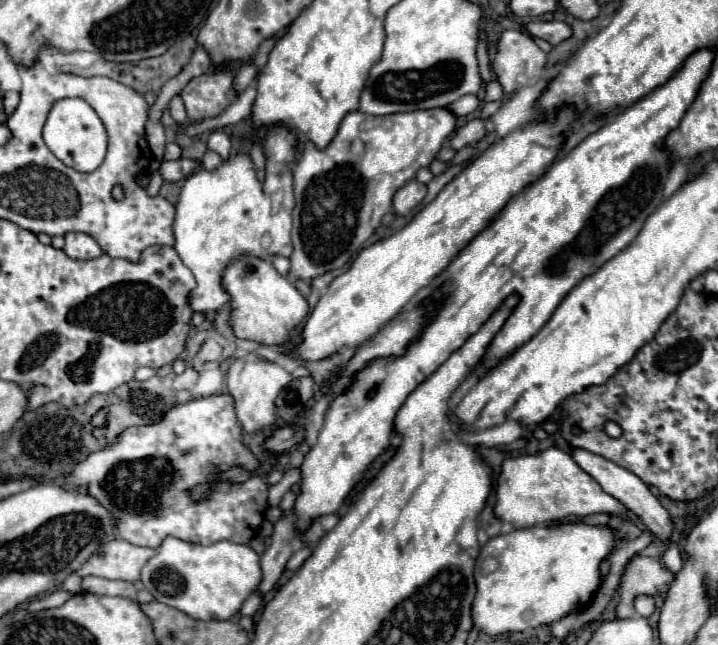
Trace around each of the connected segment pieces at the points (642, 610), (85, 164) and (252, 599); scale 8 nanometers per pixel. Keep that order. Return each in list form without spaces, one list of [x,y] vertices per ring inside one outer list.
[[[642,594],[642,596],[636,596],[634,598],[634,606],[636,606],[636,612],[640,614],[640,616],[644,616],[644,618],[648,618],[652,612],[654,612],[654,598],[652,596],[646,596],[646,594]]]
[[[62,98],[62,100],[58,100],[48,114],[42,138],[44,138],[44,144],[50,148],[50,152],[60,162],[74,168],[76,172],[96,170],[106,156],[106,144],[108,144],[106,128],[102,124],[102,120],[98,118],[98,114],[94,112],[94,108],[82,98]]]
[[[252,592],[252,594],[248,596],[248,600],[244,602],[240,614],[242,614],[242,616],[252,616],[252,614],[260,608],[262,600],[264,600],[264,594],[262,594],[262,592]]]

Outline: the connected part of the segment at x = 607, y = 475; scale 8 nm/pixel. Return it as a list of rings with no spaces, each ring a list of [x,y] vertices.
[[[574,448],[574,450],[572,450],[572,458],[576,460],[576,464],[578,464],[584,472],[588,472],[588,474],[602,486],[604,492],[608,492],[610,496],[614,496],[616,500],[620,500],[630,512],[634,512],[634,514],[640,518],[640,522],[642,522],[650,532],[654,532],[662,542],[670,540],[672,520],[670,520],[668,512],[662,508],[662,504],[658,502],[658,498],[648,490],[648,486],[646,486],[636,474],[632,474],[630,470],[626,470],[626,468],[622,468],[622,466],[618,466],[618,464],[614,464],[614,462],[610,462],[610,460],[606,460],[606,458],[602,458],[602,456],[598,456],[598,454],[592,454],[592,452],[588,452],[588,450],[582,450],[582,448]]]

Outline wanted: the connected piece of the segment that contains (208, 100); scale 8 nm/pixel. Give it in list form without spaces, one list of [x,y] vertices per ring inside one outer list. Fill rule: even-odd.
[[[226,66],[210,74],[192,78],[180,92],[188,118],[198,122],[222,114],[236,100],[230,88],[232,88],[232,70]]]

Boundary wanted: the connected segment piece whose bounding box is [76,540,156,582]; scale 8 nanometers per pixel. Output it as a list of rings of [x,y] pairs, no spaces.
[[[112,540],[100,550],[104,556],[90,556],[76,574],[136,582],[140,580],[142,566],[156,554],[152,548],[140,548],[126,540]]]

